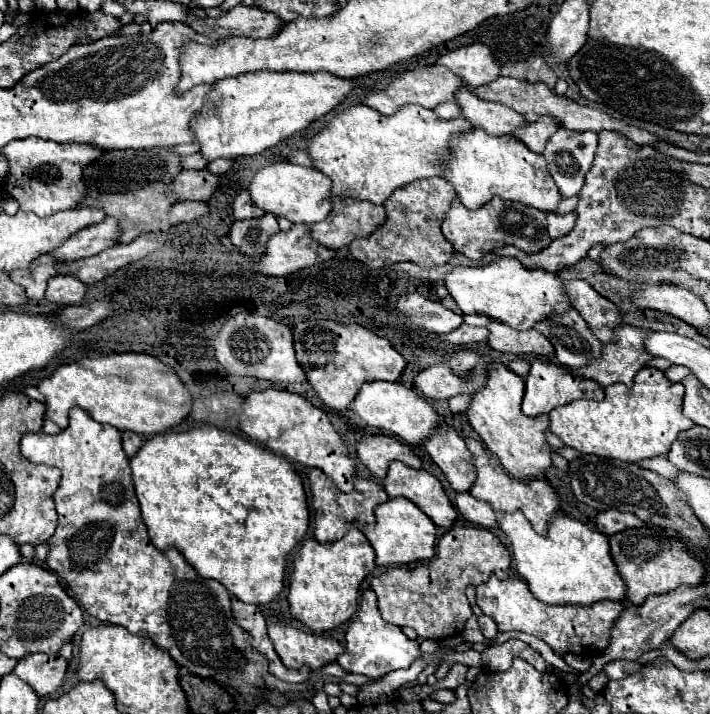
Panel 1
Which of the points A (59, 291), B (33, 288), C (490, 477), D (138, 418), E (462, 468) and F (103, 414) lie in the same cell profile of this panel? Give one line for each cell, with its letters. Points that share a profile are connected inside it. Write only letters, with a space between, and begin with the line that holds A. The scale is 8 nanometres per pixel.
A
B
C
D F
E

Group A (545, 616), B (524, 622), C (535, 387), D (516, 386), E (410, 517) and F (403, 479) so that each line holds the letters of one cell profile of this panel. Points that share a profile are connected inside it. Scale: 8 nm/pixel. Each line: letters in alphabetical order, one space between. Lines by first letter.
A B
C
D
E
F

